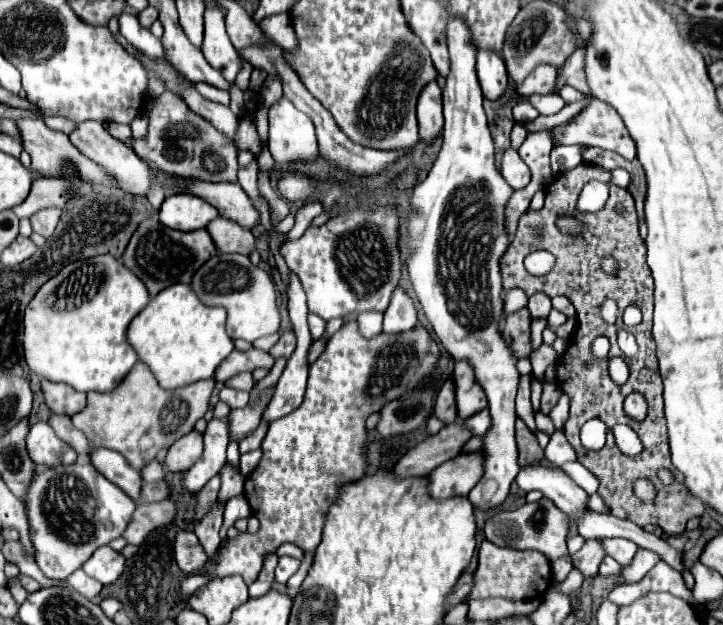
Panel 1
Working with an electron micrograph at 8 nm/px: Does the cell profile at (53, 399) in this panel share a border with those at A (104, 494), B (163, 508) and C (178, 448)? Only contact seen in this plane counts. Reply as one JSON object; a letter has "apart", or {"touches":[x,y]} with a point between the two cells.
{"A":"apart","B":"apart","C":"apart"}

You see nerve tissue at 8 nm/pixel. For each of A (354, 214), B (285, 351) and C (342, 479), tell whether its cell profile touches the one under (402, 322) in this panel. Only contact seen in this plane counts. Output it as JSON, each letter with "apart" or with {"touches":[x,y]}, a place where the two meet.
{"A":{"touches":[389,299]},"B":"apart","C":{"touches":[399,334]}}

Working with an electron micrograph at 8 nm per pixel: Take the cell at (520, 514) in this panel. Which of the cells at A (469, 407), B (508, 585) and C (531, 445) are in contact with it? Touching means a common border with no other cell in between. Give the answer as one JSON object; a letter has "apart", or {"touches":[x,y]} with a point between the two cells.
{"A":"apart","B":{"touches":[519,549]},"C":"apart"}

